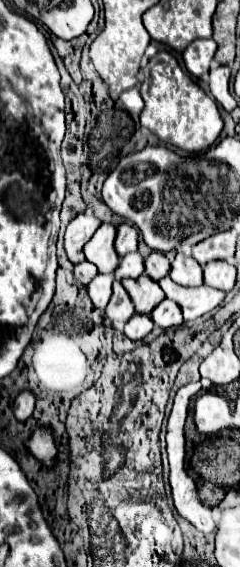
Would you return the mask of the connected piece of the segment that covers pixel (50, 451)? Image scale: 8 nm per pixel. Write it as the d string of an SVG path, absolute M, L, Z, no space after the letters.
M41 427L37 429L29 443L27 443L27 449L39 457L39 461L47 467L53 467L55 465L55 457L57 457L57 447L55 447L55 441L53 441L53 433L49 427Z

